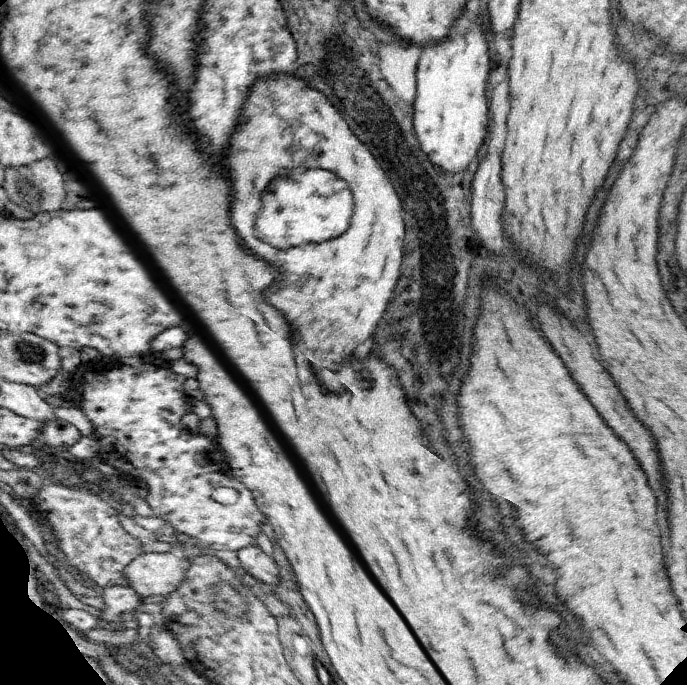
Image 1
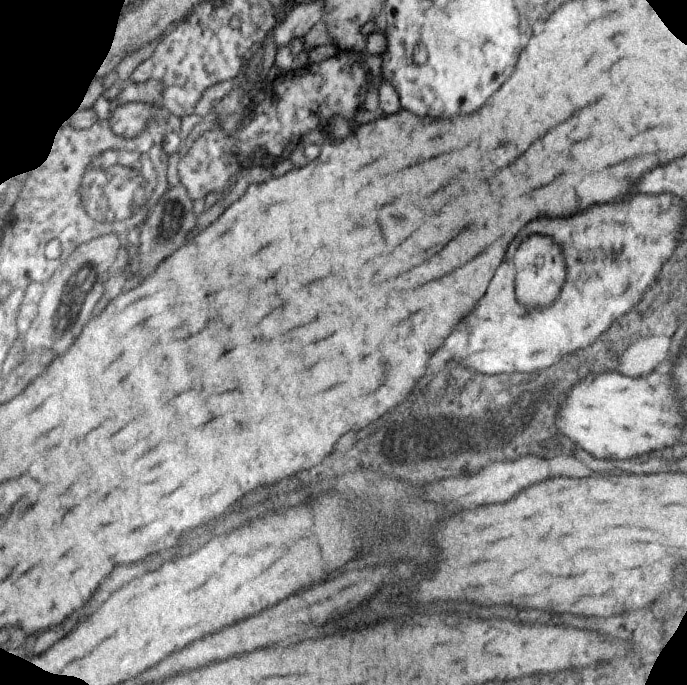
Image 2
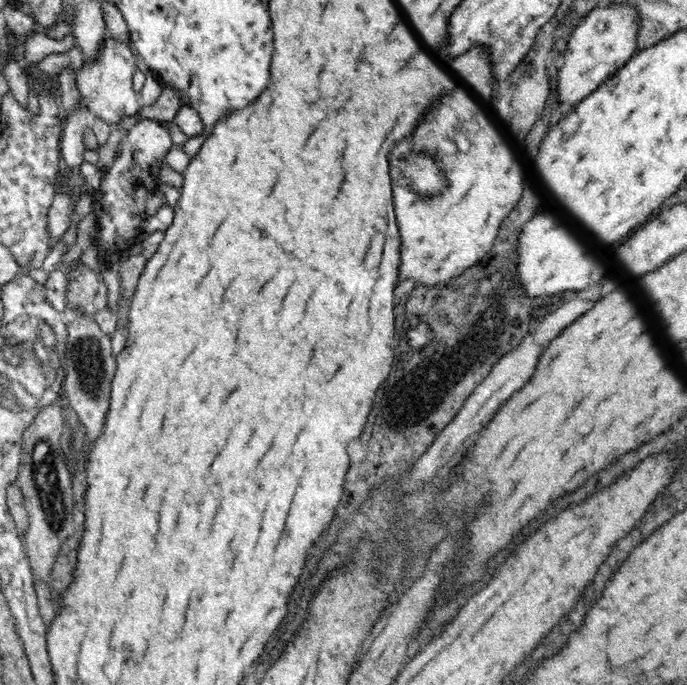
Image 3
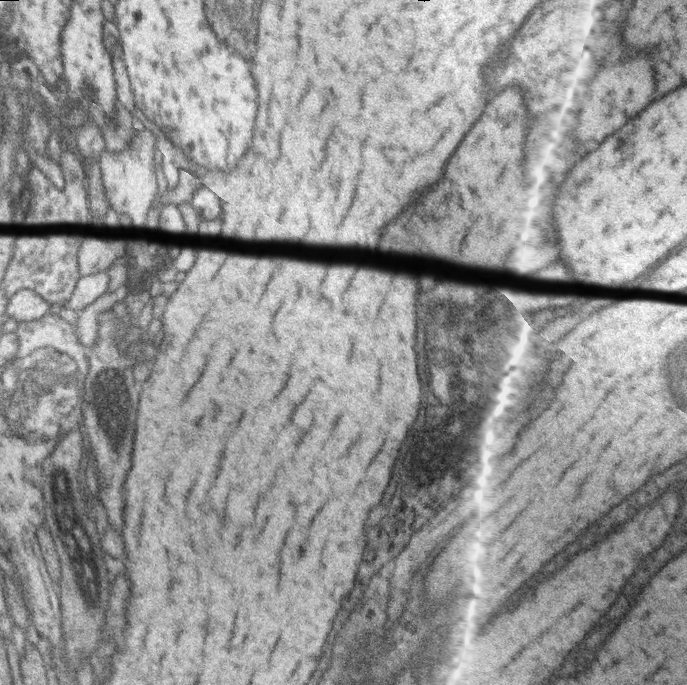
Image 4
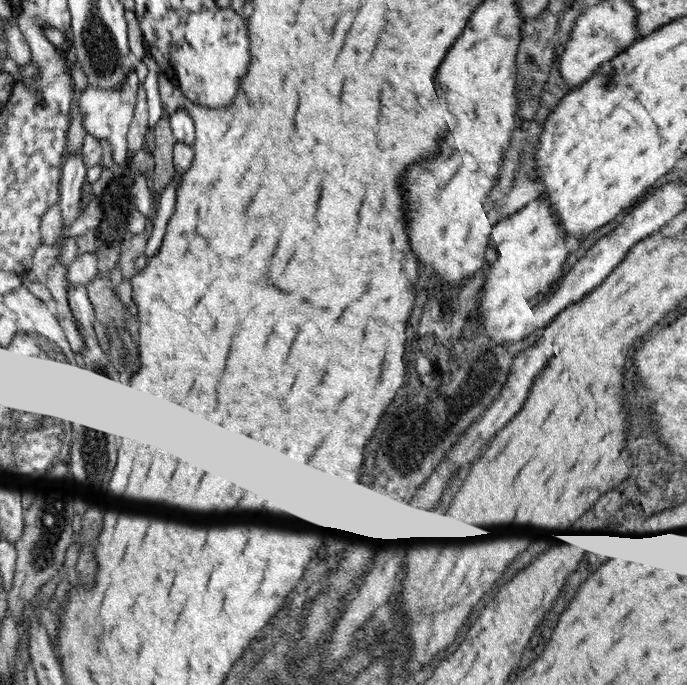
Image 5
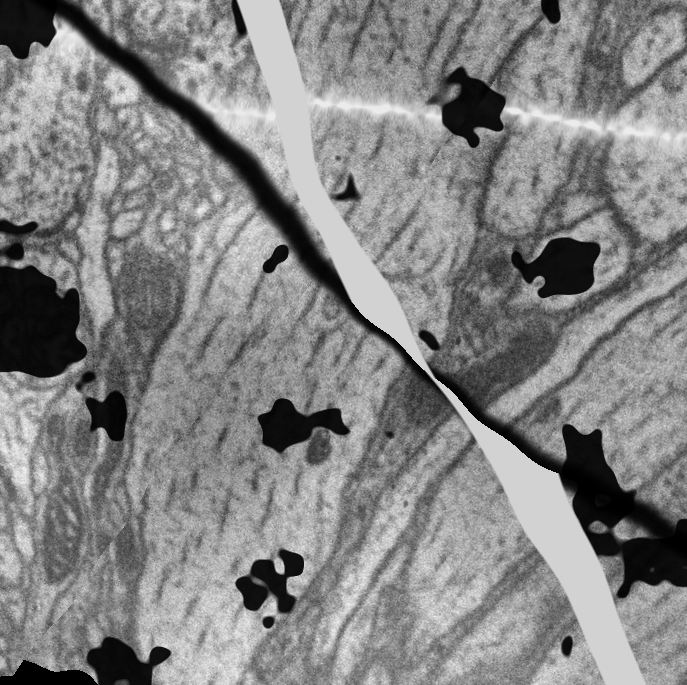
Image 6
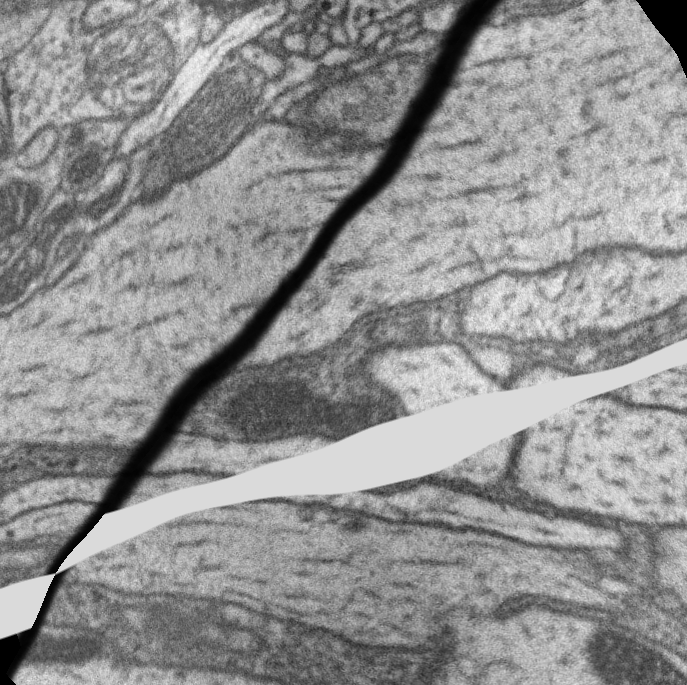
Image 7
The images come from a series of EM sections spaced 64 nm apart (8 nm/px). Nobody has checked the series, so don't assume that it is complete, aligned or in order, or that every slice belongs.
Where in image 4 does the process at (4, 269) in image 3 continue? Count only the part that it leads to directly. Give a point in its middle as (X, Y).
(25, 307)

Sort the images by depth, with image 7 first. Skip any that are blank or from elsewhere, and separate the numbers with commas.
7, 6, 5, 4, 3, 2, 1

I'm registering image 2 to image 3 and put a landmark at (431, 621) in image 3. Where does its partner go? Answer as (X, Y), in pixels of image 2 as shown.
(296, 635)

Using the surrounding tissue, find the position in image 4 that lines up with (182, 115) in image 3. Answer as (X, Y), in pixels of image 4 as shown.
(200, 200)

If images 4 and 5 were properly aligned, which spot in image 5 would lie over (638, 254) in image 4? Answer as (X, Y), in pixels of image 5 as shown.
(628, 183)

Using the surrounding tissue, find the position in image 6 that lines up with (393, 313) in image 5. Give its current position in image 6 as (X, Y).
(443, 274)

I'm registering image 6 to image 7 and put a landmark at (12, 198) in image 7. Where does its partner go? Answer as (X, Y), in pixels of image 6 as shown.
(55, 522)

